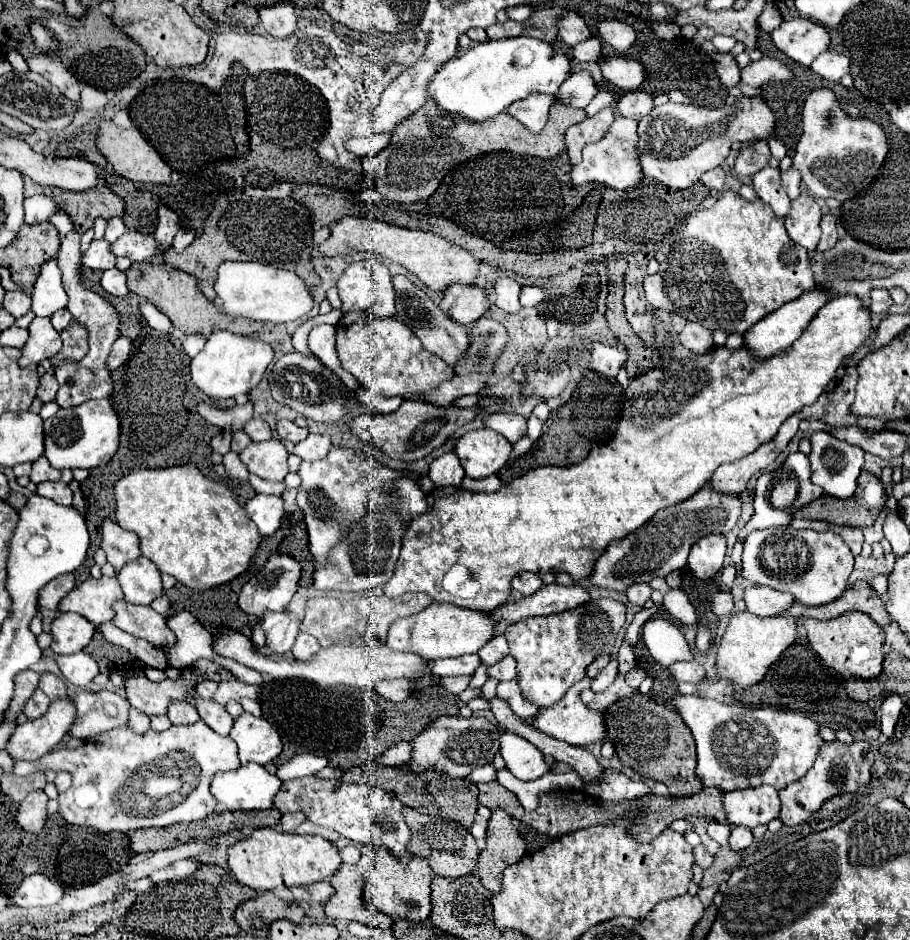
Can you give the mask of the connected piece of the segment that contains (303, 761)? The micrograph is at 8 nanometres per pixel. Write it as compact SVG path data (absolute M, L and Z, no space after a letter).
M300 754L296 758L292 758L290 762L284 764L282 770L282 780L294 780L294 778L304 778L304 776L312 776L314 772L322 770L328 766L328 760L322 756L312 756L312 754Z

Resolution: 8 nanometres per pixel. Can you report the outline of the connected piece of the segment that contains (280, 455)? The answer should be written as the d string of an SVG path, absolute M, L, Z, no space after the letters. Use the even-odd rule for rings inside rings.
M280 440L252 442L240 452L240 460L252 474L270 482L284 482L284 476L290 472L288 452Z

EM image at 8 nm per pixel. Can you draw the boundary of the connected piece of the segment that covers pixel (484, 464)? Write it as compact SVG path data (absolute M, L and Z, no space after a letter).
M480 428L466 432L458 438L454 452L468 478L486 478L496 474L510 458L512 444L490 428Z

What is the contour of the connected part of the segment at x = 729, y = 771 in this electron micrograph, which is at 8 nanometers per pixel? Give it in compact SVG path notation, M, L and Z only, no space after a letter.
M676 694L670 700L670 704L682 716L686 726L692 730L692 736L698 748L698 770L696 772L704 786L738 790L738 788L770 784L776 790L786 788L788 784L800 780L808 772L808 768L812 768L820 752L820 744L824 742L818 732L818 724L800 712L788 712L788 710L776 710L776 708L748 708L742 704L730 706L730 704L720 704L716 700L708 700L700 696L686 696L686 694Z

